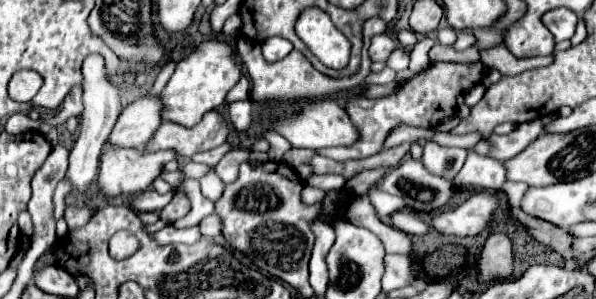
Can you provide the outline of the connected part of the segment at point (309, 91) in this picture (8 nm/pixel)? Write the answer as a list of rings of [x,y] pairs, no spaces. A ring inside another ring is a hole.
[[[368,18],[364,24],[362,24],[362,34],[364,34],[364,48],[362,48],[362,64],[358,68],[358,72],[354,72],[352,76],[346,76],[346,78],[330,78],[322,72],[318,72],[310,62],[304,57],[302,60],[298,60],[297,50],[292,50],[288,56],[284,56],[282,60],[278,62],[266,62],[262,52],[260,52],[260,44],[258,42],[252,42],[244,36],[238,38],[236,42],[236,54],[240,56],[246,72],[250,74],[252,78],[252,98],[258,100],[258,102],[264,102],[264,100],[272,100],[276,104],[286,104],[290,100],[308,100],[308,98],[326,98],[326,96],[332,96],[334,92],[340,92],[340,90],[350,90],[354,86],[362,86],[364,84],[364,78],[368,76],[370,72],[370,64],[372,60],[368,58],[368,42],[374,34],[382,34],[386,30],[386,22],[380,20],[380,18]]]

